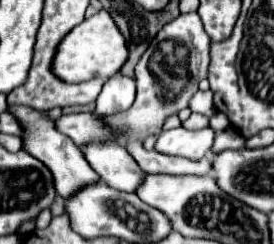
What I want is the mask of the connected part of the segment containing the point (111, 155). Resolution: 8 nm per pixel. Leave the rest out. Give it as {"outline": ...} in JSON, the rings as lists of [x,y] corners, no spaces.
{"outline":[[[87,145],[81,147],[81,151],[95,173],[117,191],[135,193],[135,189],[139,189],[139,183],[143,183],[143,177],[147,177],[143,169],[135,165],[131,153],[127,153],[127,149],[121,145]]]}

